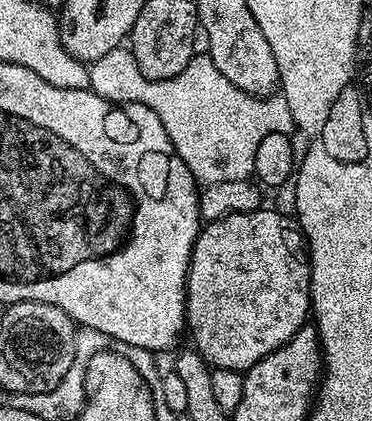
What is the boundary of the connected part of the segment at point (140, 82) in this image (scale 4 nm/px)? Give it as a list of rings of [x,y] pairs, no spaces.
[[[121,47],[110,51],[110,55],[102,55],[102,59],[91,62],[88,73],[89,86],[99,97],[113,103],[150,107],[150,111],[154,111],[154,115],[162,119],[162,127],[166,127],[166,135],[170,135],[176,153],[182,163],[190,167],[201,186],[227,183],[230,179],[249,180],[254,174],[254,154],[258,151],[258,143],[262,143],[262,139],[266,139],[266,135],[271,133],[290,134],[296,129],[296,120],[283,95],[250,96],[236,87],[230,79],[226,79],[226,75],[218,71],[212,58],[207,55],[193,55],[188,66],[170,79],[151,81],[142,75],[131,52]]]

